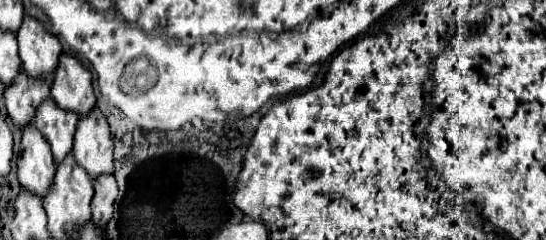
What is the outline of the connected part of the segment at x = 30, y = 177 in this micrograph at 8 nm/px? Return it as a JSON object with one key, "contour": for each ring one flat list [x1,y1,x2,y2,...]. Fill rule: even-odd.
{"contour":[[33,123,25,125,23,137,21,137,21,151,17,157,19,167,19,183,33,191,39,197,47,195,47,189,53,183,55,175,55,159,45,143,45,137,41,131,35,129]]}

